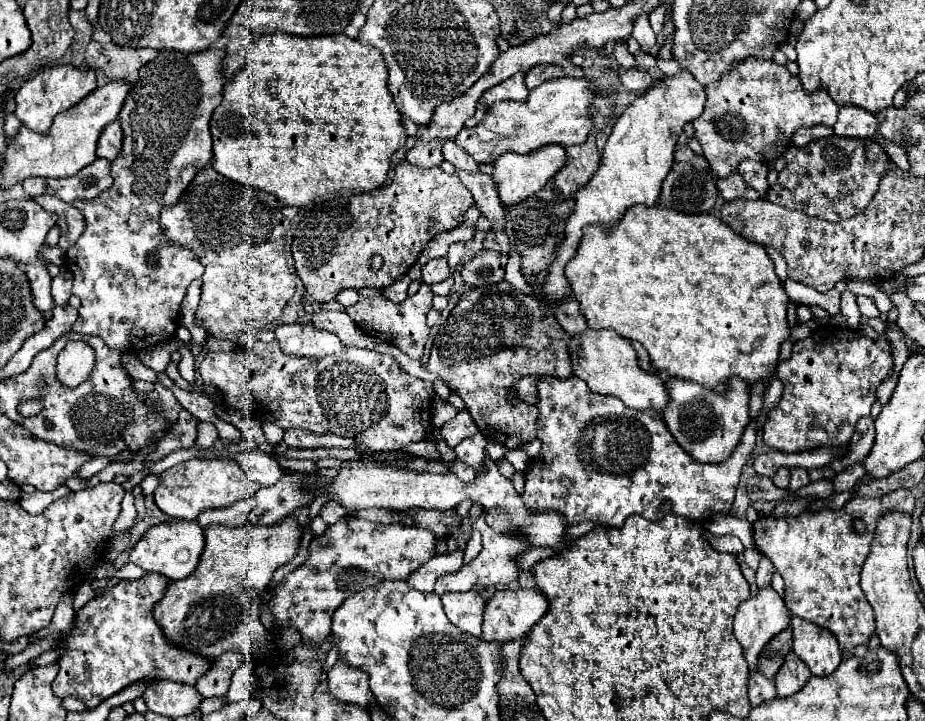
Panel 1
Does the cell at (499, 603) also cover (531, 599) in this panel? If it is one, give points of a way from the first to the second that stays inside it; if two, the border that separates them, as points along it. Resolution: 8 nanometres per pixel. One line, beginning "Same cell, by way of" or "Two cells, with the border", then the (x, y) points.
Same cell, by way of (511, 615)

